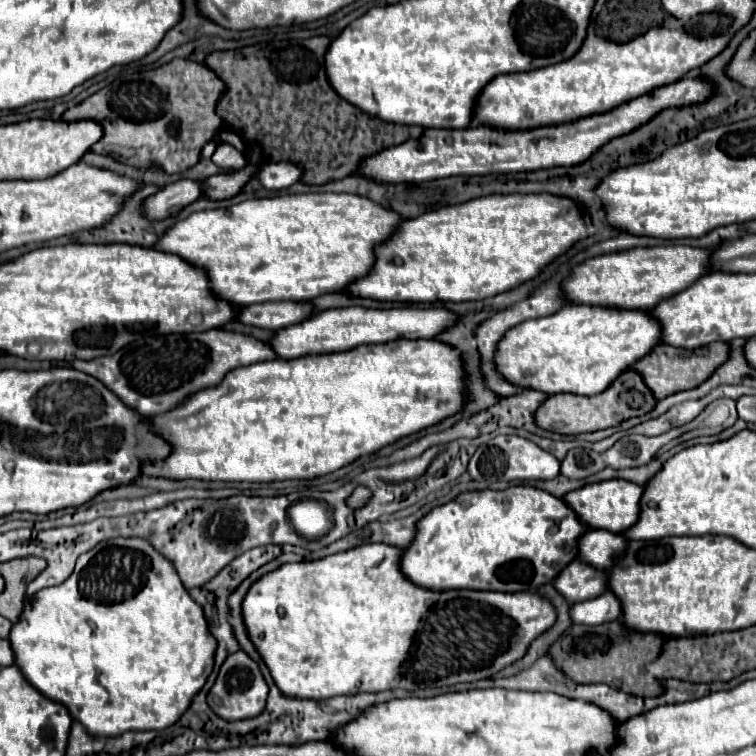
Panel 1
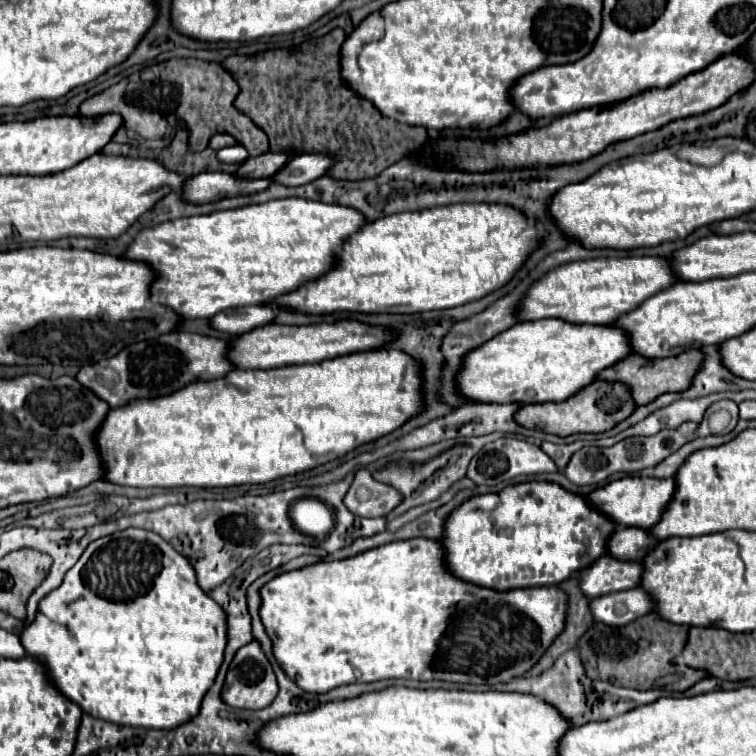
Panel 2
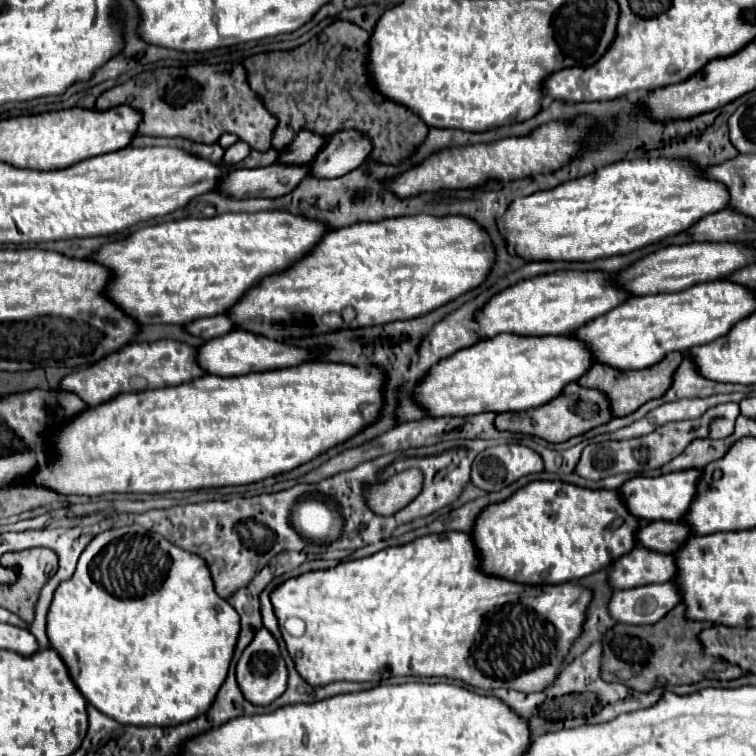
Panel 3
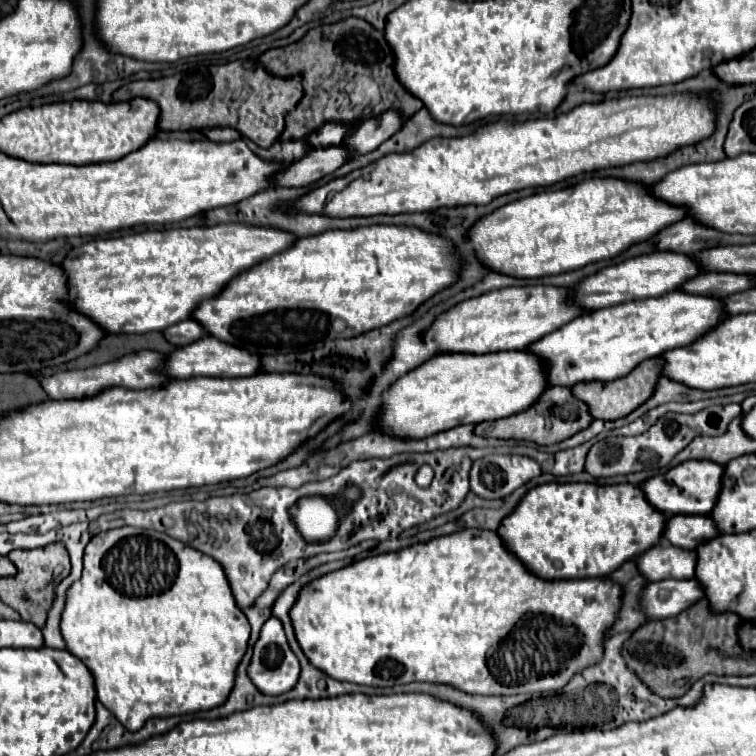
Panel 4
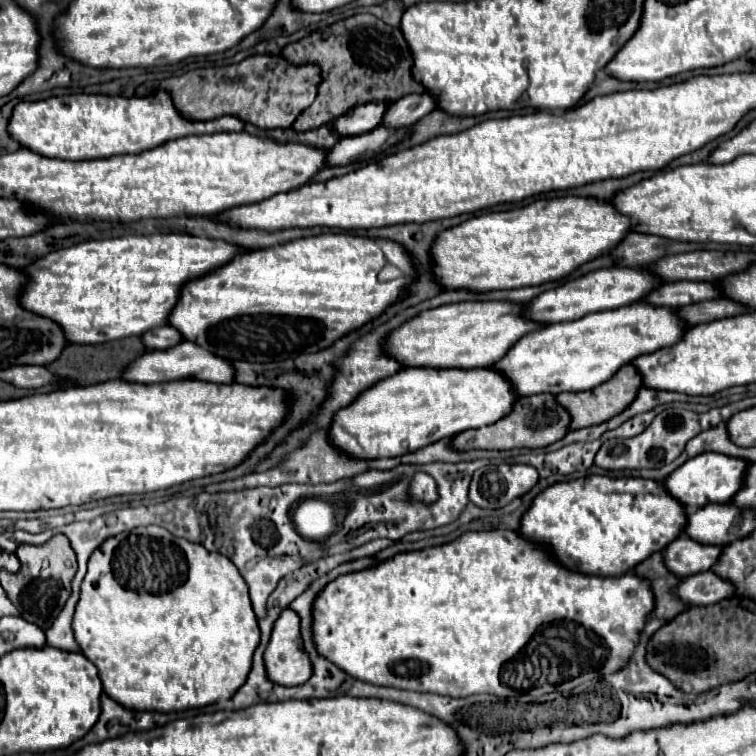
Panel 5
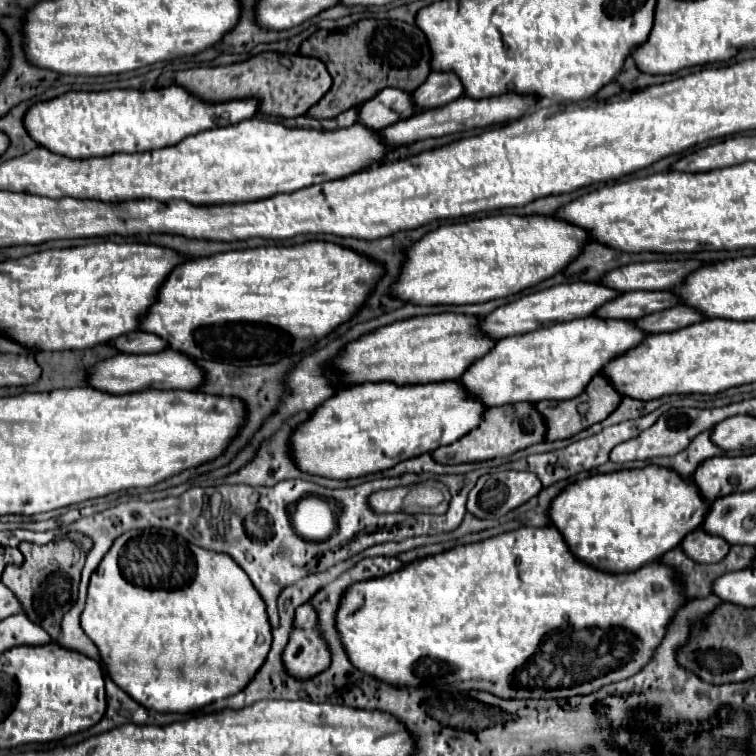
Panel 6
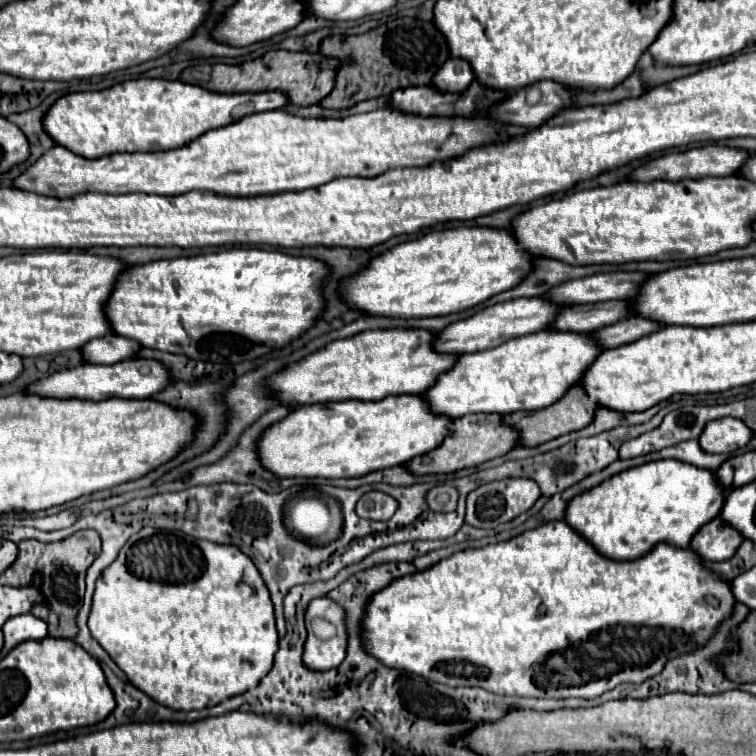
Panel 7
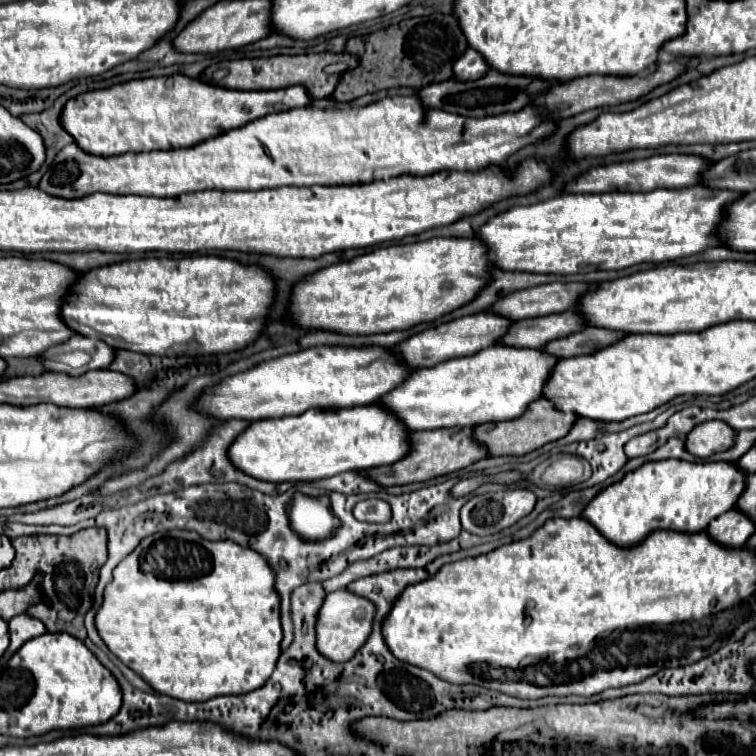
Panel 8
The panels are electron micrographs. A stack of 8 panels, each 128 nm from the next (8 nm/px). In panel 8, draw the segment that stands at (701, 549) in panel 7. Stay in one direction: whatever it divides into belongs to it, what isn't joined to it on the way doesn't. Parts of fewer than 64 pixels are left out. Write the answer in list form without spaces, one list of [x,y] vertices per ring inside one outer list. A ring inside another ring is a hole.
[[[732,508],[724,512],[720,518],[716,518],[708,526],[708,532],[716,542],[736,548],[736,546],[744,546],[746,540],[754,534],[754,524],[750,524],[750,518],[746,514]]]

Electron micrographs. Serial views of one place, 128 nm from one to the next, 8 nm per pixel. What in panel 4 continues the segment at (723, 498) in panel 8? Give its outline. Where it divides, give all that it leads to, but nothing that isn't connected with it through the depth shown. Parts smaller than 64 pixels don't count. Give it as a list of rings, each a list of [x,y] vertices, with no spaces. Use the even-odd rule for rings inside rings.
[[[550,482],[532,488],[516,506],[516,510],[506,516],[498,528],[504,544],[514,550],[522,564],[544,580],[560,578],[602,578],[610,576],[624,562],[640,556],[644,550],[652,548],[662,538],[662,524],[666,524],[666,514],[650,506],[644,492],[636,484],[584,484],[584,482]]]

